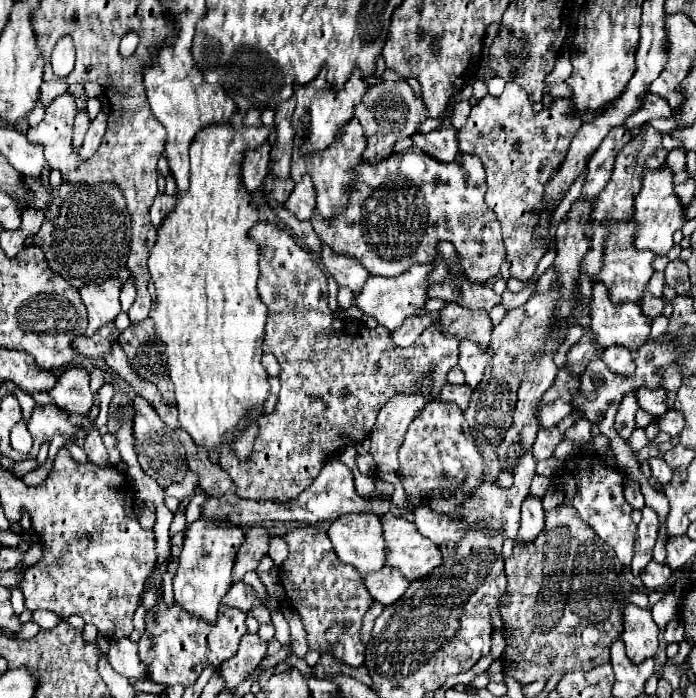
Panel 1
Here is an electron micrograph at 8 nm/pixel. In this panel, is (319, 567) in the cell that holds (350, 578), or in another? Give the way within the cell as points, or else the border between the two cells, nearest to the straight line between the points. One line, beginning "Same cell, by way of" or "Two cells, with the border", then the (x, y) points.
Same cell, by way of (335, 572)

